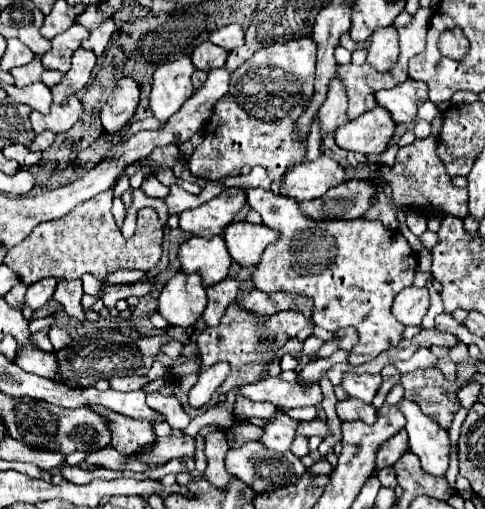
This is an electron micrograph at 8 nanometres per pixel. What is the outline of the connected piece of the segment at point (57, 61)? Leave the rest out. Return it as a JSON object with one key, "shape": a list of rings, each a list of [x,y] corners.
{"shape":[[[74,24],[66,32],[54,36],[52,38],[52,48],[46,54],[40,56],[42,66],[48,68],[48,70],[68,72],[70,70],[70,58],[72,58],[74,50],[78,50],[80,42],[88,36],[90,36],[90,32],[80,24]]]}

